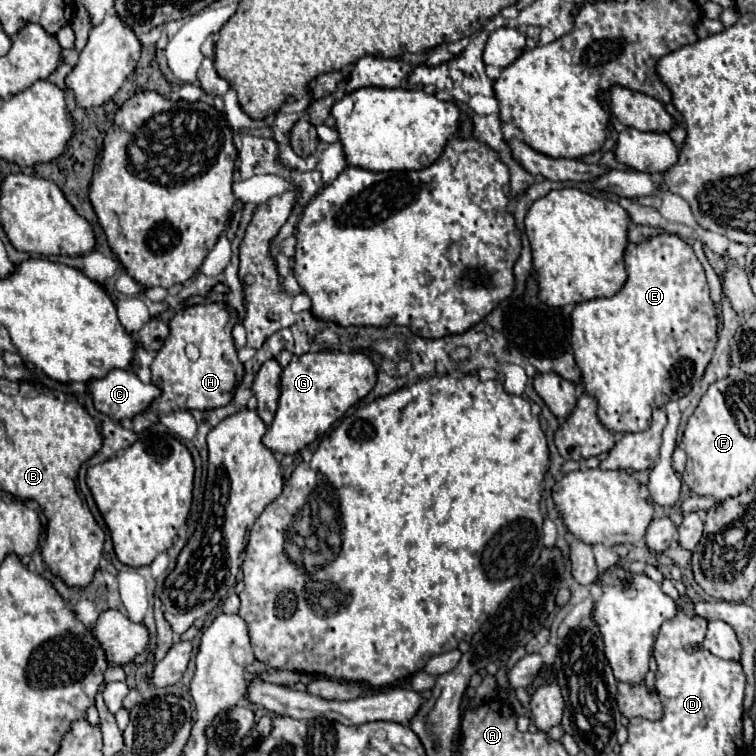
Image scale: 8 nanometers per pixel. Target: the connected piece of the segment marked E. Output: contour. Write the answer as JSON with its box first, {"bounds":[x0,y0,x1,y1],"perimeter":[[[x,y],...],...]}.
{"bounds":[572,232,718,432],"perimeter":[[[660,232],[658,236],[640,242],[640,244],[628,244],[626,248],[626,256],[624,256],[624,264],[626,264],[626,272],[628,272],[628,280],[624,284],[624,288],[614,294],[612,298],[596,298],[596,300],[588,300],[576,306],[576,310],[572,312],[572,352],[576,358],[578,368],[582,370],[582,384],[584,390],[588,394],[592,394],[598,400],[598,416],[600,422],[612,430],[612,432],[642,432],[644,428],[648,428],[650,418],[652,418],[652,410],[654,408],[664,408],[664,404],[668,400],[680,400],[684,396],[690,394],[692,386],[704,376],[714,350],[716,350],[716,342],[718,342],[718,314],[716,314],[716,306],[710,298],[710,288],[706,282],[706,274],[704,268],[700,264],[700,260],[694,256],[692,246],[688,246],[682,238],[668,234],[668,232]]]}

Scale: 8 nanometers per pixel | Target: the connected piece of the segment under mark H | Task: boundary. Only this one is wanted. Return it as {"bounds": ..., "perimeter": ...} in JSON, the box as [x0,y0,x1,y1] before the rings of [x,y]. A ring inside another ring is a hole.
{"bounds":[150,302,244,416],"perimeter":[[[216,302],[190,306],[170,320],[170,334],[150,366],[152,382],[162,388],[160,398],[150,404],[150,412],[164,416],[174,410],[210,410],[232,402],[234,390],[244,378],[244,366],[238,360],[232,338],[236,320],[238,316],[230,306]],[[188,342],[196,344],[200,350],[200,358],[196,362],[184,354]]]}

